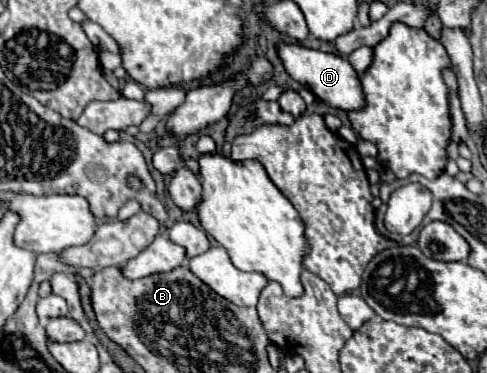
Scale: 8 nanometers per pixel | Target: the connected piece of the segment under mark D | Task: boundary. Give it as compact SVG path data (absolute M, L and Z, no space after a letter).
M278 42L276 52L290 74L296 82L306 86L310 92L314 92L322 102L326 102L332 108L342 108L342 110L356 110L364 104L364 94L360 88L360 80L350 66L348 60L344 60L338 54L332 52L322 52L322 50L312 50L300 44L290 44L290 42Z

